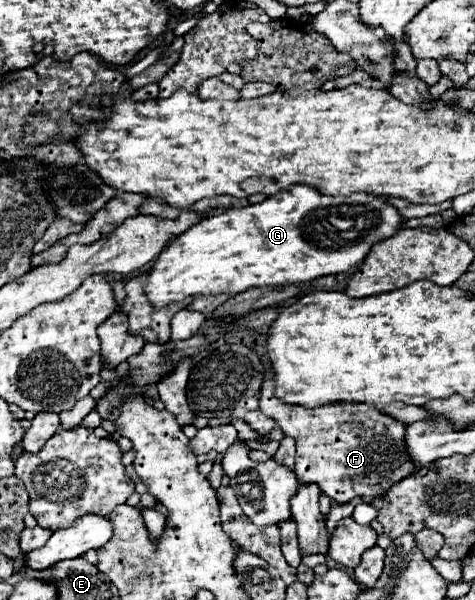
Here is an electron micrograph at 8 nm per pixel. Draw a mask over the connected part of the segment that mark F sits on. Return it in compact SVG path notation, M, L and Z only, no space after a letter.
M266 367L266 379L260 389L260 411L272 417L278 427L296 441L296 477L300 483L316 483L336 503L352 497L364 497L366 503L382 497L402 477L414 473L404 457L402 433L404 425L392 417L384 417L368 403L328 403L314 409L288 405L274 395L274 369Z

